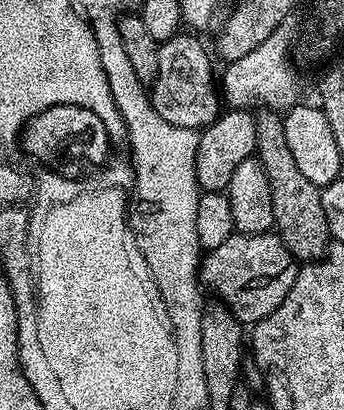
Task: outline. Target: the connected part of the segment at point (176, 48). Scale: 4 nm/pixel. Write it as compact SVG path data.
M186 33L177 34L159 44L159 72L149 87L153 109L157 109L157 113L169 121L169 125L181 125L194 131L208 127L221 114L216 79L202 41Z

